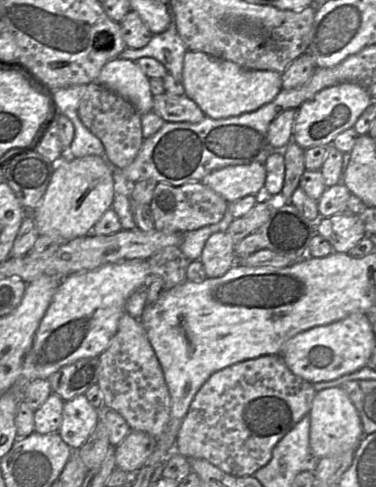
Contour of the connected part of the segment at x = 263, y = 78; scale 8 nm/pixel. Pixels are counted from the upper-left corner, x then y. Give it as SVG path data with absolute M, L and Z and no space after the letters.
M187 50L183 60L185 95L210 118L220 119L252 112L272 101L282 88L281 74L272 70L249 70L200 51Z

